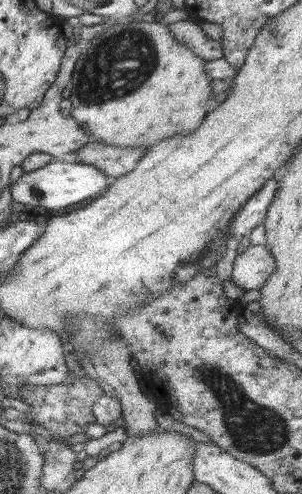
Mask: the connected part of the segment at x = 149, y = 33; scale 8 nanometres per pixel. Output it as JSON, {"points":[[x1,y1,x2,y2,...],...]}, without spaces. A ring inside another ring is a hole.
{"points":[[140,20,107,28,88,41,87,49,80,52,79,59,75,64,68,87,71,92,70,100,72,101,71,116,78,123,79,127,85,130,85,132,91,133,95,142,119,148,141,147,147,149,168,138,173,138,183,133,195,132,201,126,207,112,214,108,214,102,211,99,213,97,210,84,212,79,205,73,205,62,204,59,195,55,190,49,175,41,168,30,168,25,161,24,160,22,144,22]]}

